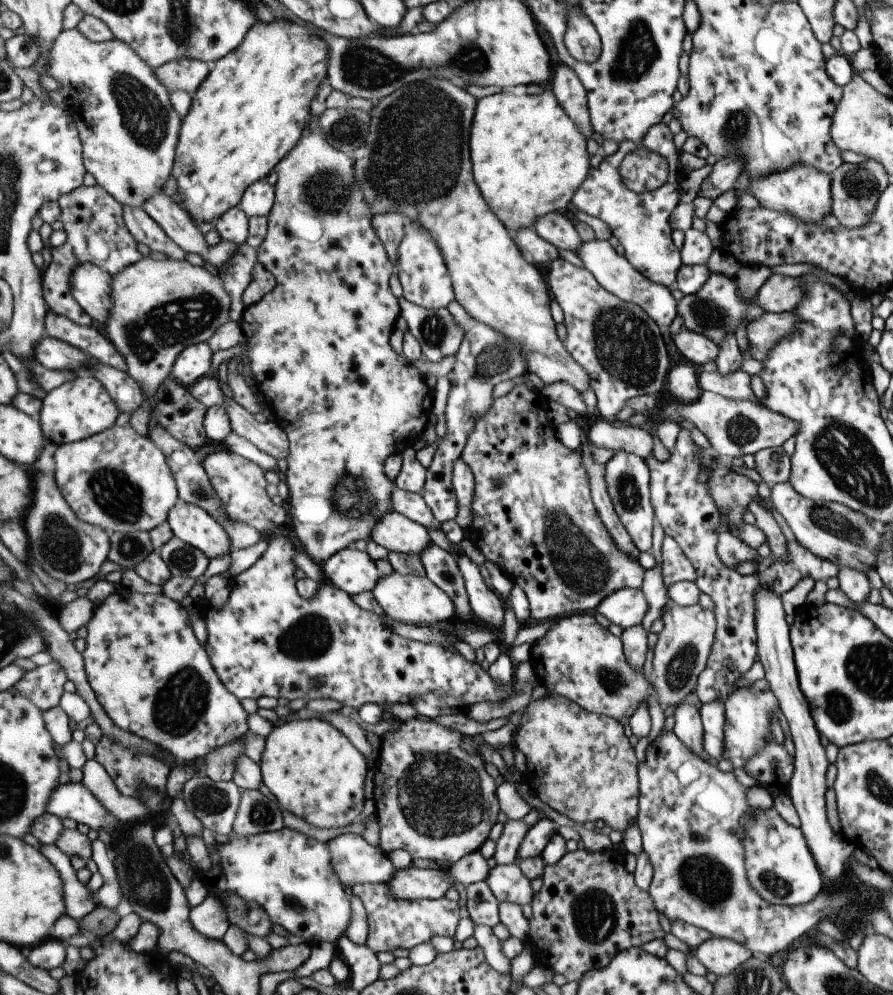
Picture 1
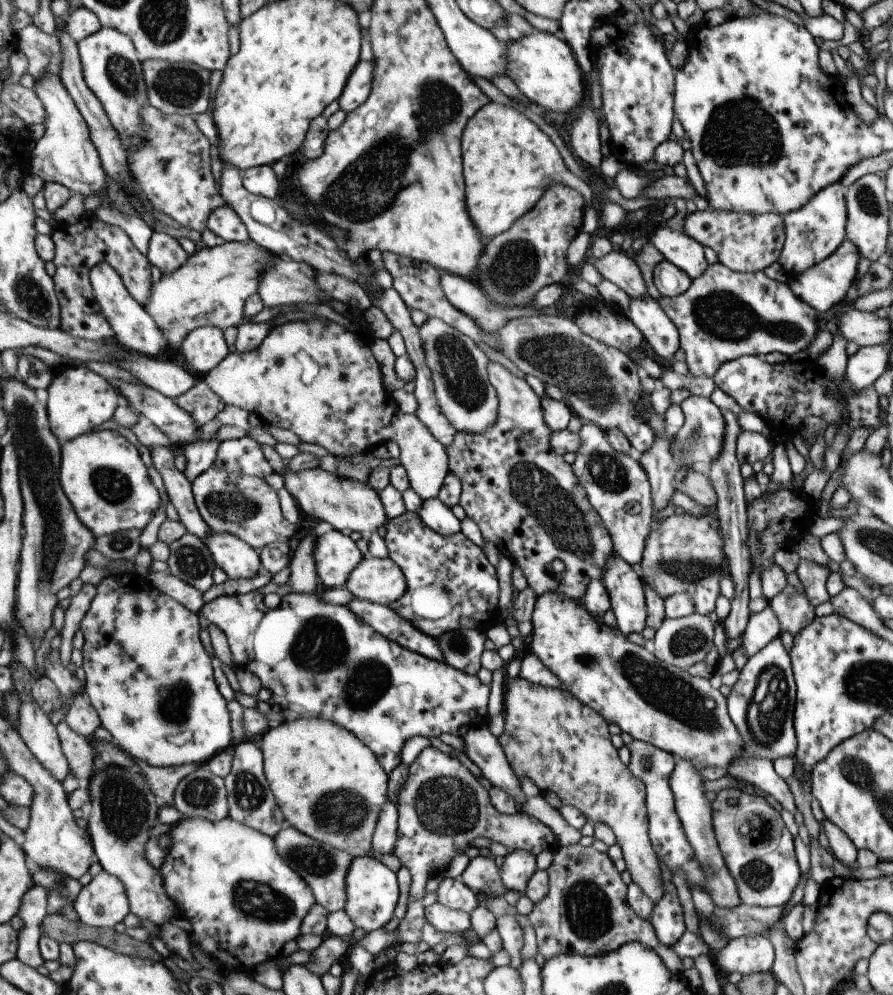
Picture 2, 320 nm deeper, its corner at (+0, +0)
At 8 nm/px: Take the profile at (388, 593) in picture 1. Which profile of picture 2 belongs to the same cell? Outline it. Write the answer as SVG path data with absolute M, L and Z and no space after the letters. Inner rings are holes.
M368 555L350 574L345 588L357 598L391 606L407 592L407 580L391 557Z

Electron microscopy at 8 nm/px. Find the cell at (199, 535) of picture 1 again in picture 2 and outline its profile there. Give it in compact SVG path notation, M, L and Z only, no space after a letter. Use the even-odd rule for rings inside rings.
M214 531L205 541L210 546L216 566L222 569L228 578L253 578L263 567L260 552L237 535Z

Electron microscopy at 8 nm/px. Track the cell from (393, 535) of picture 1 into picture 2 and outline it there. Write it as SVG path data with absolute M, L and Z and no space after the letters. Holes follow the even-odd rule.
M286 463L285 472L281 477L283 478L284 488L293 496L296 504L305 514L318 518L320 521L328 522L335 529L357 531L364 536L375 532L381 524L386 526L389 523L382 497L373 487L363 481L346 479L341 475L331 474L321 467L295 472L289 470Z

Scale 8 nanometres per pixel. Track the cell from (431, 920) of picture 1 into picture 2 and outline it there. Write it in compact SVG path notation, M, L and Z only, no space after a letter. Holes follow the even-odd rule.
M439 902L426 908L426 919L437 930L446 933L460 933L472 928L472 920L468 912L450 909Z

